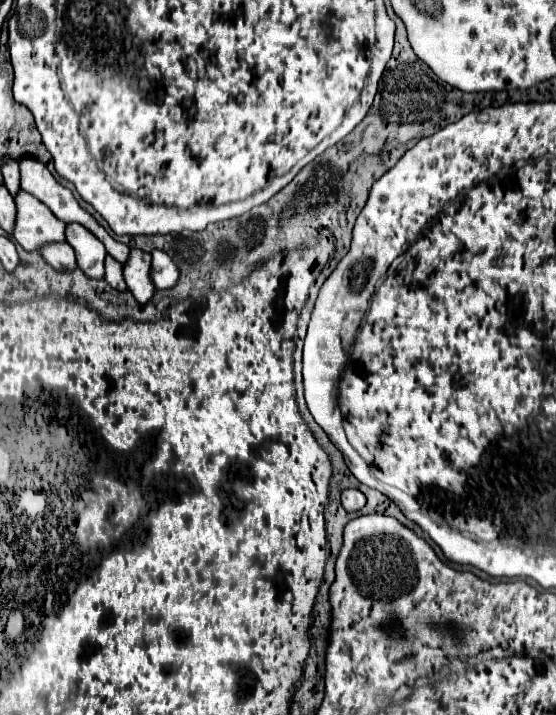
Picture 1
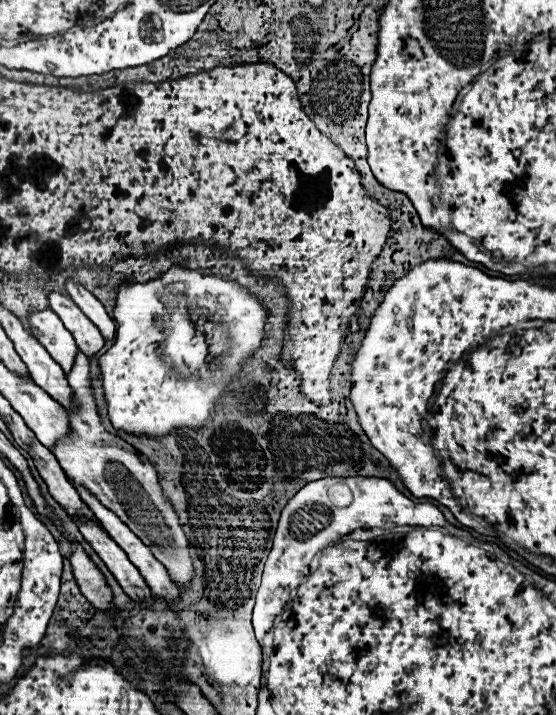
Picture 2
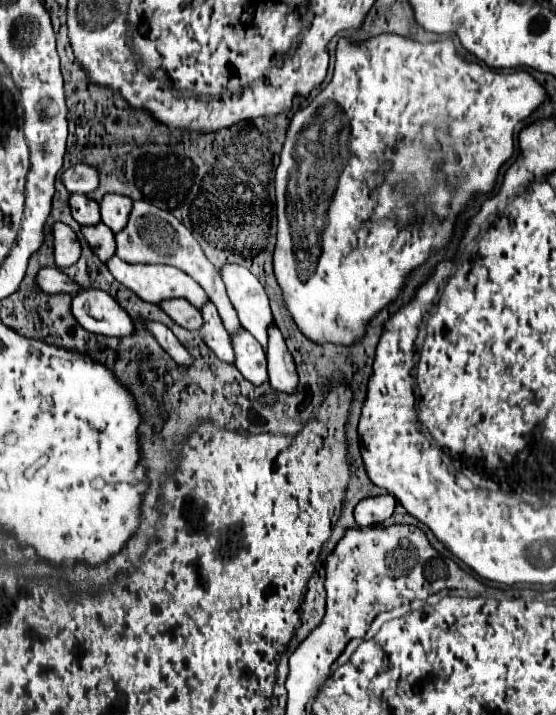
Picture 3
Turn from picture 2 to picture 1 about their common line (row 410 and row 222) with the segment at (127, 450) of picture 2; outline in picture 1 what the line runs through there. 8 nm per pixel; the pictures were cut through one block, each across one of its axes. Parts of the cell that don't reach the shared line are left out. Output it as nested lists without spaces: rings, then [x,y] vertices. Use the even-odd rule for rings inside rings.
[[[22,158],[22,162],[20,162],[20,174],[22,174],[22,180],[20,180],[20,186],[22,186],[22,190],[24,192],[28,192],[28,194],[32,194],[32,196],[36,196],[40,202],[44,202],[52,212],[54,212],[54,216],[58,216],[60,220],[64,220],[66,224],[72,224],[72,222],[78,222],[78,224],[82,224],[84,228],[88,228],[104,246],[106,246],[106,250],[108,250],[108,254],[112,256],[112,258],[116,258],[118,262],[126,262],[128,260],[128,256],[130,256],[130,248],[126,246],[126,244],[122,244],[122,242],[118,242],[118,240],[114,240],[98,222],[96,222],[96,218],[92,216],[92,214],[88,214],[80,204],[78,204],[78,200],[74,198],[74,194],[66,188],[66,186],[62,186],[52,174],[50,174],[50,170],[42,164],[42,162],[38,162],[38,160],[32,160],[32,158]]]

